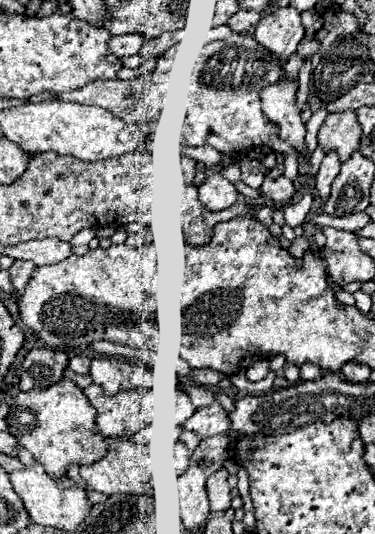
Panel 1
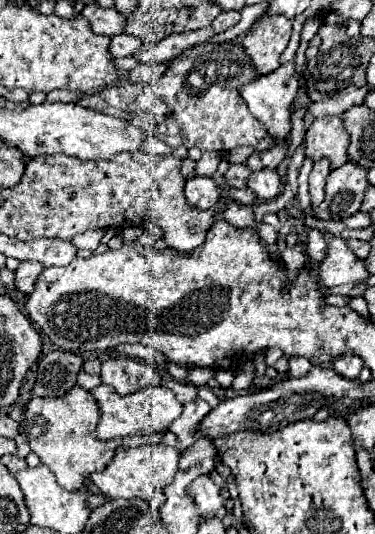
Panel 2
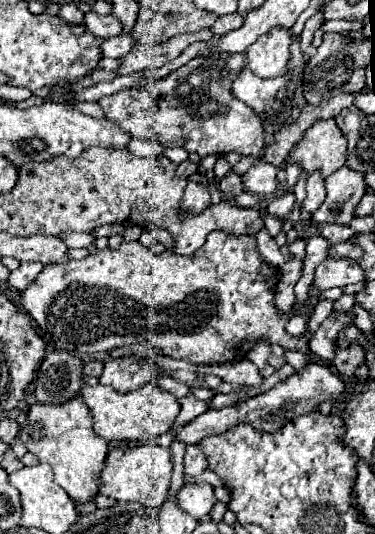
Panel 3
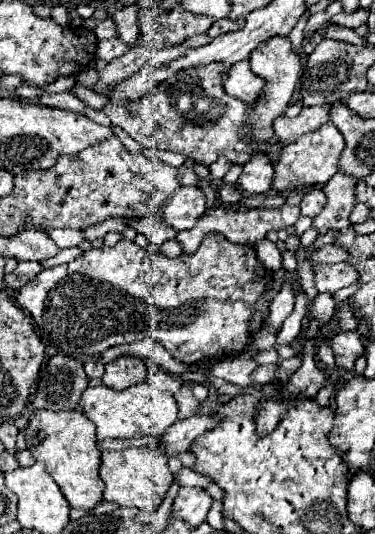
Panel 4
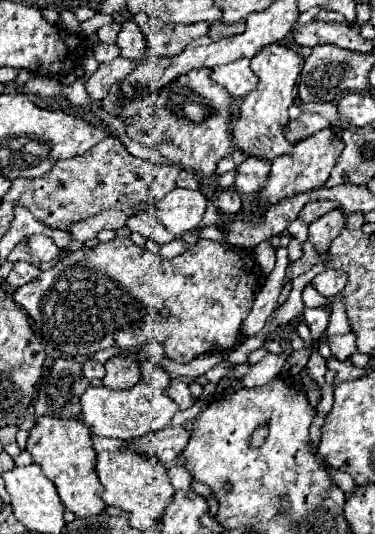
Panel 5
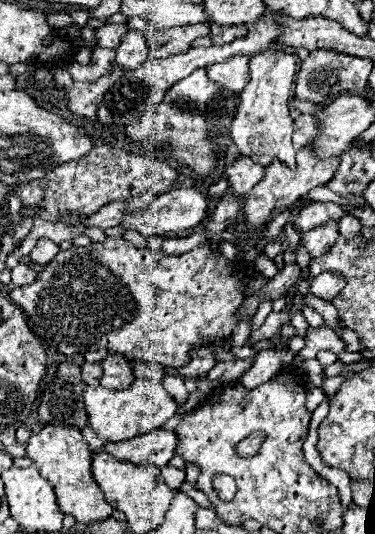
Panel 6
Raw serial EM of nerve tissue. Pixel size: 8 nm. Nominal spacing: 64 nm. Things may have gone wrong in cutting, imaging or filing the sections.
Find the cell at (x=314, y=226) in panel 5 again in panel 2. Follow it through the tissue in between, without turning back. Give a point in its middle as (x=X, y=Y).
(x=345, y=188)

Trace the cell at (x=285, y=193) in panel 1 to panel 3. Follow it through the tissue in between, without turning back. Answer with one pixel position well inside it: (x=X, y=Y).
(x=262, y=180)

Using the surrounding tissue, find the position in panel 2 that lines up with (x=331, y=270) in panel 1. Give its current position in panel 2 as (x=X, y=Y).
(x=328, y=270)

